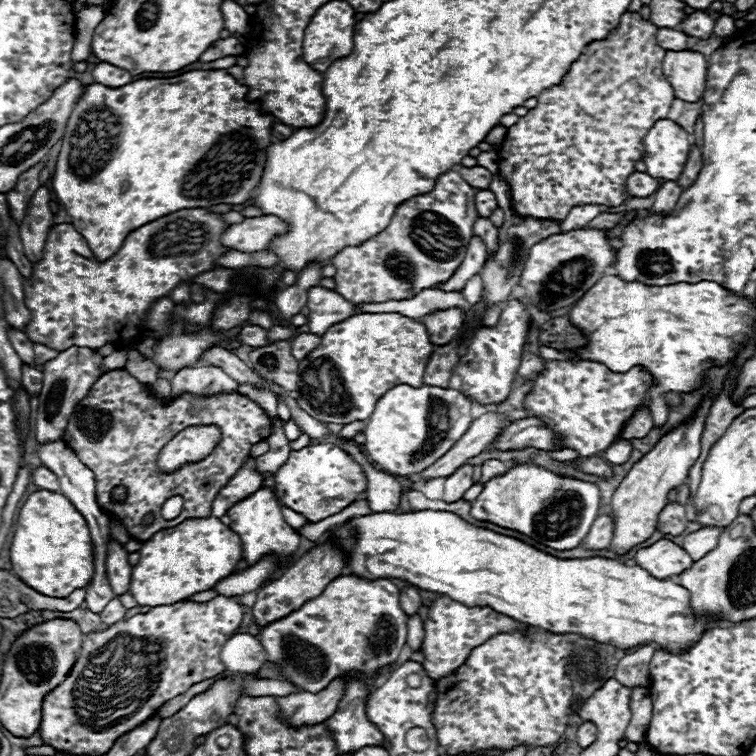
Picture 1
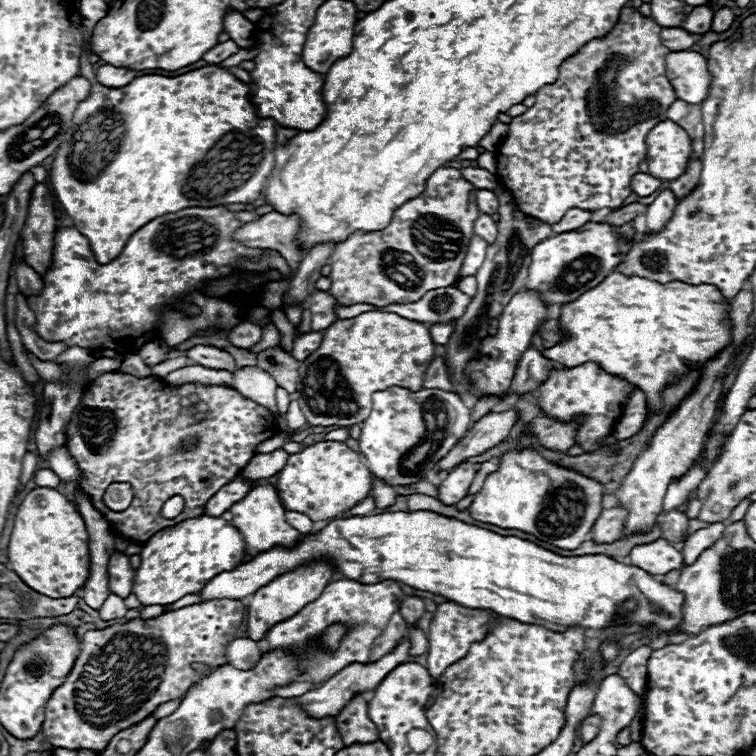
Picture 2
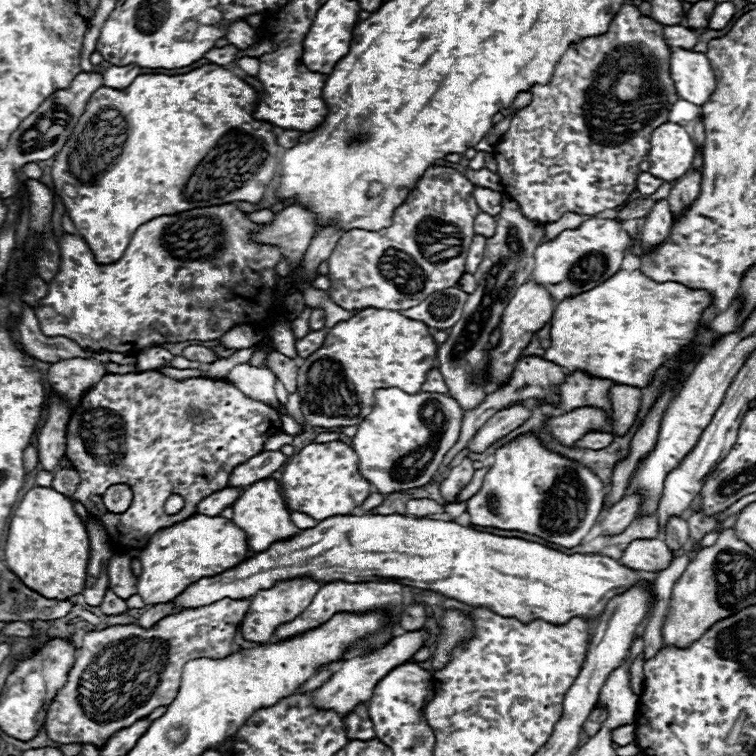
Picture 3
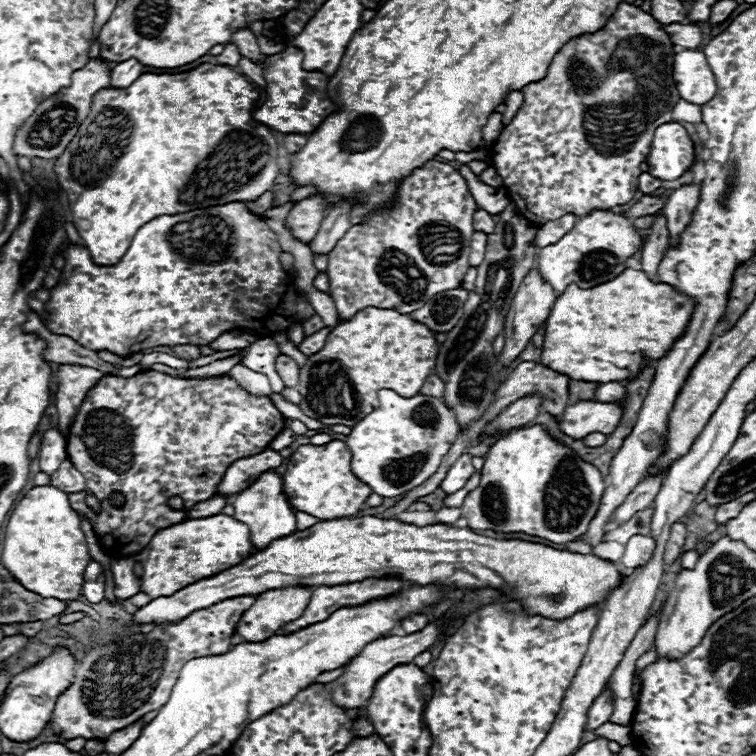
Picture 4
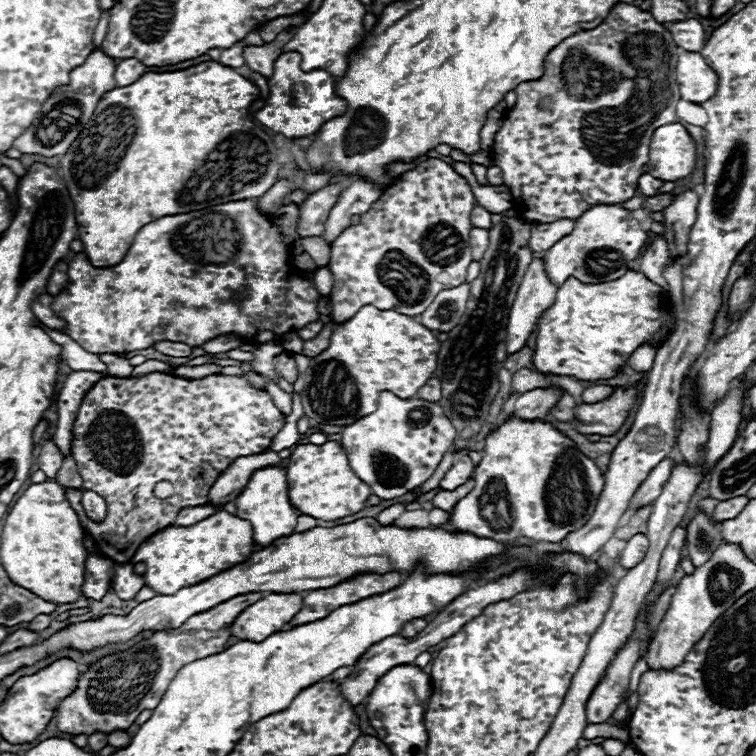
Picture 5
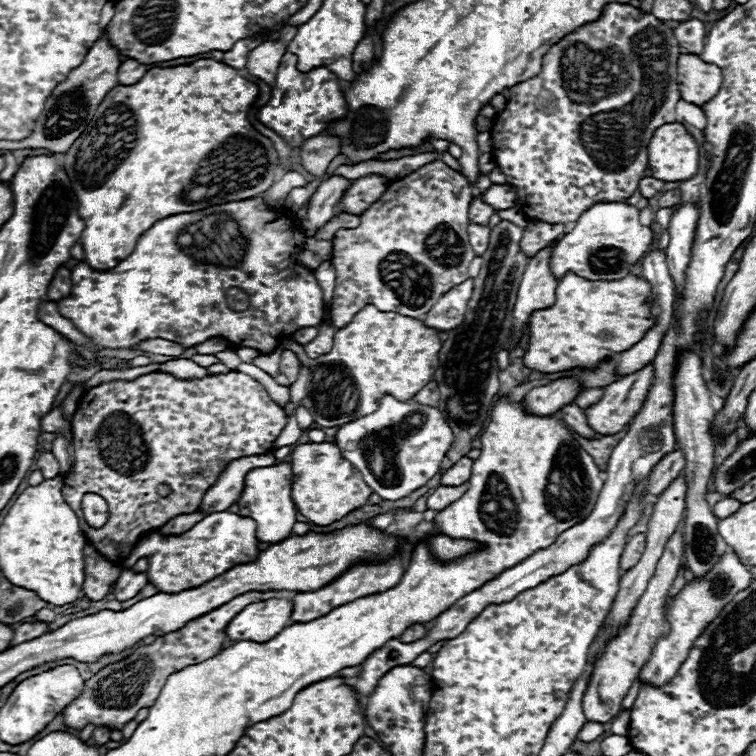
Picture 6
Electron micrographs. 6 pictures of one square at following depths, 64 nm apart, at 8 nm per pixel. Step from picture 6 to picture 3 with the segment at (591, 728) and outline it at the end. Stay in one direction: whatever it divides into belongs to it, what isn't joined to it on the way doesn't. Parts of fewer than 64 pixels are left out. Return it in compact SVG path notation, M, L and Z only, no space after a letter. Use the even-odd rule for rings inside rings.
M634 724L620 726L620 730L614 730L612 732L612 738L614 738L614 742L618 746L626 746L626 744L630 744L636 738L636 726Z

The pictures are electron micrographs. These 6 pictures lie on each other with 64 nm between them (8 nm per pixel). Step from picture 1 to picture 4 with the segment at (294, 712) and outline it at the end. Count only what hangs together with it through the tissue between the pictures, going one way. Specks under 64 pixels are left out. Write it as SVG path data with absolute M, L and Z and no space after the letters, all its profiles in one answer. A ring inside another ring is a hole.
M428 624L424 630L414 632L414 634L406 634L406 636L388 636L388 638L378 638L370 644L364 646L364 650L354 656L346 666L344 666L344 674L340 678L336 678L334 682L330 682L332 686L332 702L340 708L360 708L364 706L364 702L372 696L372 690L376 686L376 682L394 666L398 664L408 664L412 662L414 656L418 656L420 652L424 652L428 646L434 644L434 640L438 638L436 634L440 634L442 624Z

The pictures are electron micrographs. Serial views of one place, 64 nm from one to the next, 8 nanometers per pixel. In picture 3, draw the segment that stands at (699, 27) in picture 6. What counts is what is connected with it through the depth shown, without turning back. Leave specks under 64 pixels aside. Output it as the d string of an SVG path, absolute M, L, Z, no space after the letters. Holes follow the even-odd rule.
M666 26L662 34L664 34L664 40L670 48L690 50L698 42L698 34L690 28L684 28L684 26Z

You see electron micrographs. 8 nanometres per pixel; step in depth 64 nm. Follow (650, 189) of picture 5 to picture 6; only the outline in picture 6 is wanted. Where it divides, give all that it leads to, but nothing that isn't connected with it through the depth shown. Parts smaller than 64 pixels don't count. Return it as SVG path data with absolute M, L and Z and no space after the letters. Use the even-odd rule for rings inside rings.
M646 176L646 178L642 178L642 180L640 180L638 190L642 192L642 196L644 196L644 198L648 198L648 200L650 200L650 198L654 198L656 194L660 194L660 192L664 190L664 186L666 186L666 182Z

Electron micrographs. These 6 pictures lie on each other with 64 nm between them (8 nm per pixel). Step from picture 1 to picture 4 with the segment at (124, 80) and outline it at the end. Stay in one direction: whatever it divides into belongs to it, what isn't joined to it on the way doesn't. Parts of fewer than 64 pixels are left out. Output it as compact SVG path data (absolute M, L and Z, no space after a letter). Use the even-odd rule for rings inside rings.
M134 58L120 62L110 70L110 86L112 88L128 88L140 74L144 74L144 66L140 62L136 62Z

